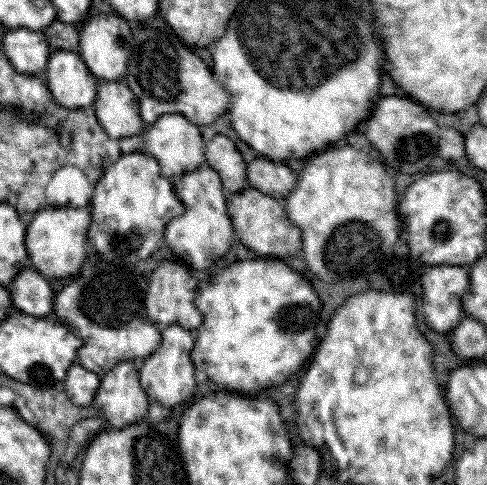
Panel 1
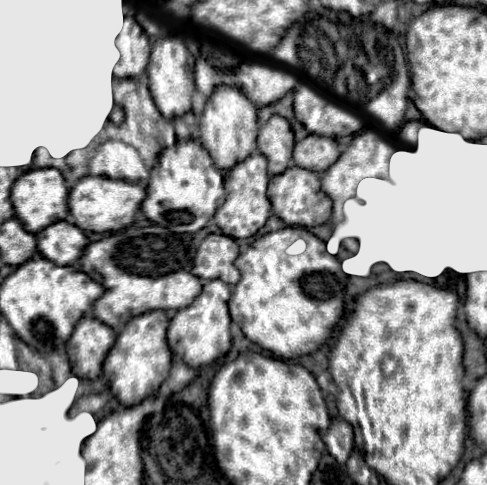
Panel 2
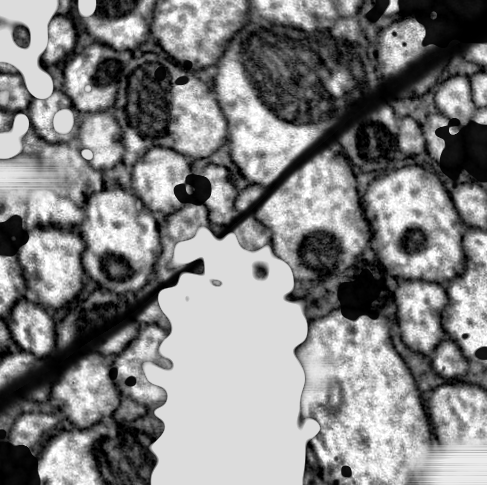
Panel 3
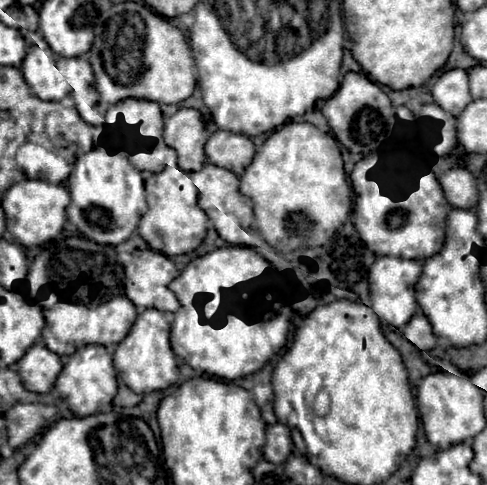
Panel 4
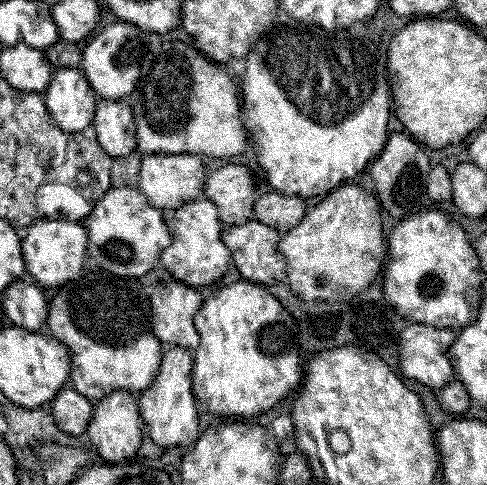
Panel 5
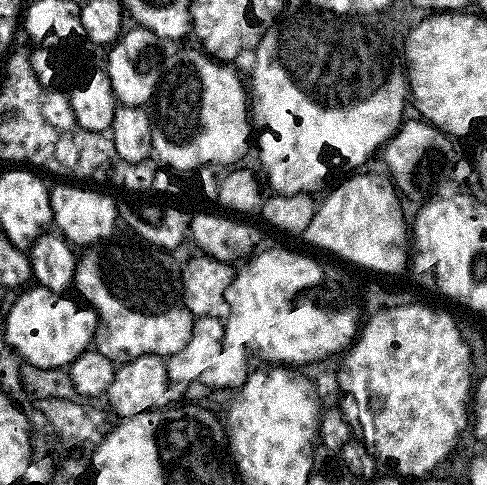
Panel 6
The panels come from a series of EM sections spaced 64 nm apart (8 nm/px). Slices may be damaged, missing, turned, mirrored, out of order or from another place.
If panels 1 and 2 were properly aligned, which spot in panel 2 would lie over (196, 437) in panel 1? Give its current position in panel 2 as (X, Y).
(228, 404)

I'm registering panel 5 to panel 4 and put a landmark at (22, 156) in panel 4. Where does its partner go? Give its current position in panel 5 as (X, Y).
(40, 194)

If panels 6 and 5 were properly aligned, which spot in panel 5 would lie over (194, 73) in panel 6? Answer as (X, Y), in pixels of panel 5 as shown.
(183, 66)

